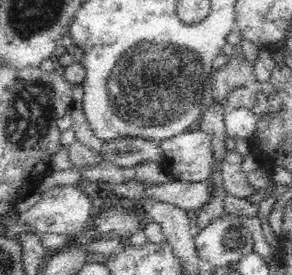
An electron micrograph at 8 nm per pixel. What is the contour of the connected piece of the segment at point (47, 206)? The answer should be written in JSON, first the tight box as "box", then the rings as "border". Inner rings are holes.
{"box":[17,185,92,237],"border":[[[57,185],[41,194],[40,201],[32,208],[25,212],[18,212],[17,217],[19,223],[34,227],[40,234],[64,234],[70,237],[89,228],[88,222],[92,218],[90,210],[92,210],[92,204],[89,193],[81,192],[74,185]]]}

